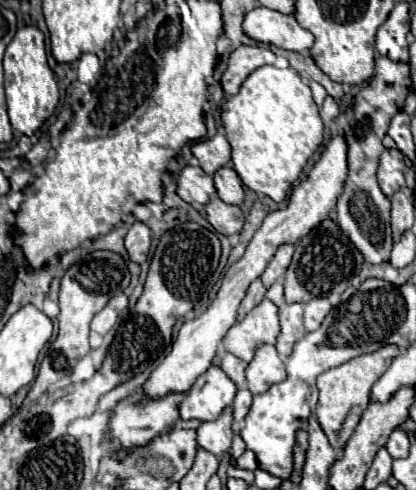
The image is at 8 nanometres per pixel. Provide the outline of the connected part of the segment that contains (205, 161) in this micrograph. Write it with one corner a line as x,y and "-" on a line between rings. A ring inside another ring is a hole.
215,134
213,138
199,140
191,150
197,156
199,166
207,174
215,174
215,170
219,170
231,160
231,146
223,134

